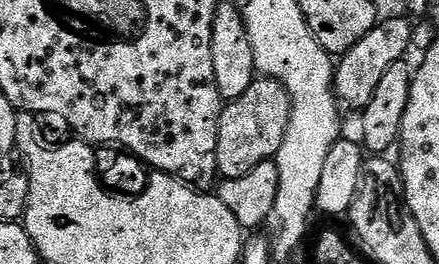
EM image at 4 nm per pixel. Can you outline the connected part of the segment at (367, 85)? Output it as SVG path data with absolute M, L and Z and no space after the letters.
M390 17L387 21L386 18L379 20L374 29L368 31L368 35L360 39L360 43L356 43L356 47L341 54L334 71L334 96L345 108L347 105L354 111L361 111L368 103L368 99L372 99L380 79L388 72L388 67L407 56L405 53L410 49L414 29L405 21L407 18L402 17Z

